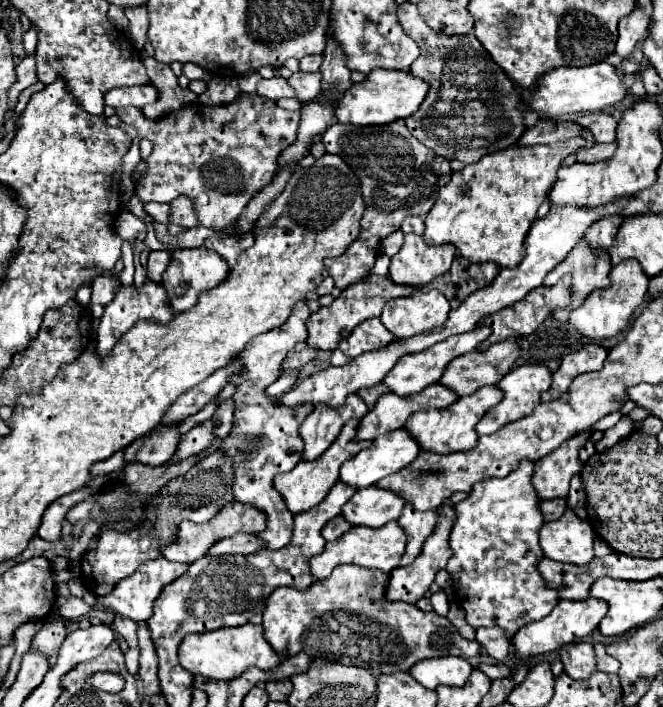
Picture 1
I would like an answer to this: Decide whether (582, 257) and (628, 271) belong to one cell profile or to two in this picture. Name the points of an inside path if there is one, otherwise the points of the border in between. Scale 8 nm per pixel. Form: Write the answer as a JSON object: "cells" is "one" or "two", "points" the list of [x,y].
{"cells":"two","points":[[569,323],[569,315],[572,313],[572,310],[584,304],[590,294],[609,286],[608,274],[613,267]]}

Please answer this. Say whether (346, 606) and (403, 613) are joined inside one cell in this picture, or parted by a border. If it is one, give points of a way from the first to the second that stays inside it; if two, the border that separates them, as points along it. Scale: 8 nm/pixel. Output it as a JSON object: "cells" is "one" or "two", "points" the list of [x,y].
{"cells":"one","points":[[374,614]]}

